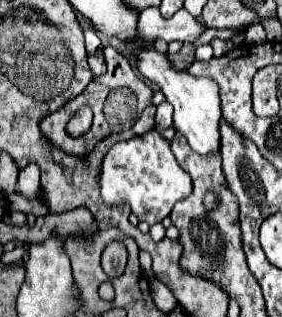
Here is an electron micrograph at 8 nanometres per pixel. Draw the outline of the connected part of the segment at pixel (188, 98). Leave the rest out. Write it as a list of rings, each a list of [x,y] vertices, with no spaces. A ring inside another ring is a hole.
[[[146,47],[146,49],[138,51],[136,67],[148,81],[152,81],[160,87],[166,101],[174,107],[174,129],[178,129],[186,135],[188,145],[200,155],[218,151],[218,141],[220,141],[218,123],[222,117],[218,83],[208,77],[194,77],[186,71],[174,69],[172,61],[168,59],[168,53],[158,53],[154,47]]]

